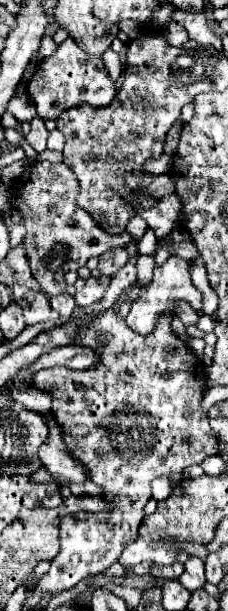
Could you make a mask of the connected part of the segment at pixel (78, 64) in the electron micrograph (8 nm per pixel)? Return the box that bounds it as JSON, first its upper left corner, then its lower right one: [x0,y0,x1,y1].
[27,38,115,120]

